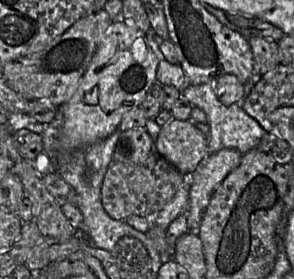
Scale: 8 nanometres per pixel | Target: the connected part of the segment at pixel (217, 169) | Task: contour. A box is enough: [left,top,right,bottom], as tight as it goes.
[184,148,243,236]

